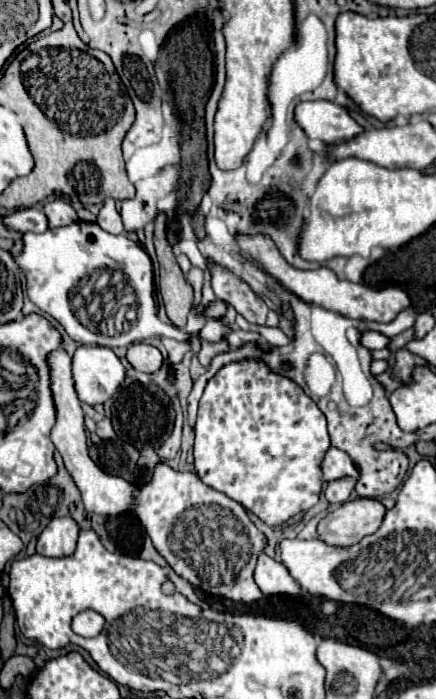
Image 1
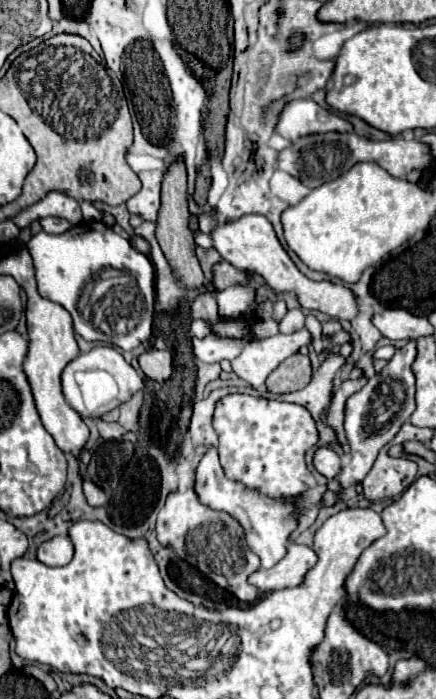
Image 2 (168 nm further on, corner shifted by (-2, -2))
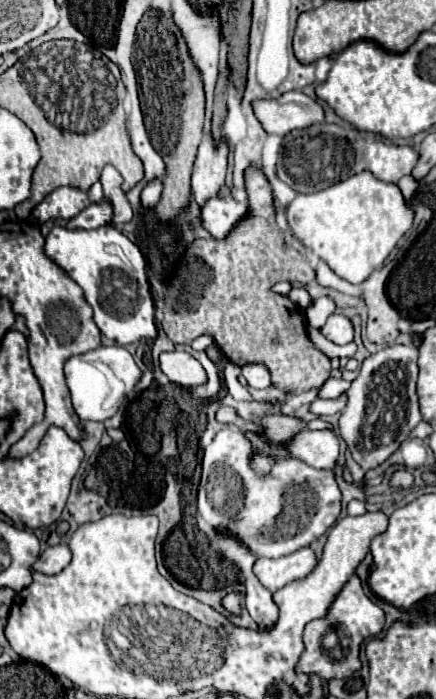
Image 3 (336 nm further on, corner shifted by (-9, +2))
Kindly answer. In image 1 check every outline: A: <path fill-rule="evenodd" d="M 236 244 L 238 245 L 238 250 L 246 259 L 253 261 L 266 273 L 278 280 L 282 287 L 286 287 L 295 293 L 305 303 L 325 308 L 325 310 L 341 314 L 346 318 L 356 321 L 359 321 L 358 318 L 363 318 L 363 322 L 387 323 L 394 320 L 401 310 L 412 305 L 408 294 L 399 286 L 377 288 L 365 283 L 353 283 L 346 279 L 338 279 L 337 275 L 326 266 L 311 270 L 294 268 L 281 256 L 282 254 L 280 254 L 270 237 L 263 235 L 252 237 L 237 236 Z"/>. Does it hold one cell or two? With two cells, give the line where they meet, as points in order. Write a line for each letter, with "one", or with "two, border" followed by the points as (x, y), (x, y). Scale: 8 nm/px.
A: one

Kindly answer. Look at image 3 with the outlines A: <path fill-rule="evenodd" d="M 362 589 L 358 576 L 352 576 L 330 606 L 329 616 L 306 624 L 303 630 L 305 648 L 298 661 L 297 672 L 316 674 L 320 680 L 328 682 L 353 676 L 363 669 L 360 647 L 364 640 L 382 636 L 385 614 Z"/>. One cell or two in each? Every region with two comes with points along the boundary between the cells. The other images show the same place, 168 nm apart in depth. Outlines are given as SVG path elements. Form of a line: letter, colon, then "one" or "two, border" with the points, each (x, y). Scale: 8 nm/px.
A: one

